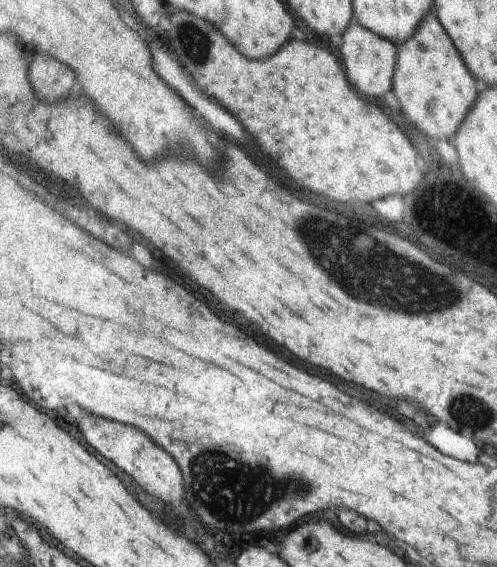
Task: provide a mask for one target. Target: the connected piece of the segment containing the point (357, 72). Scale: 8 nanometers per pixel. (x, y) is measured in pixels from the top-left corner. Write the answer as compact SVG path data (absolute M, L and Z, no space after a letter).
M356 18L351 20L349 28L342 35L342 45L340 46L340 58L343 58L347 66L347 76L351 78L353 86L365 96L379 98L391 90L394 84L395 68L397 68L398 46L386 38L381 38L374 31L363 26Z

